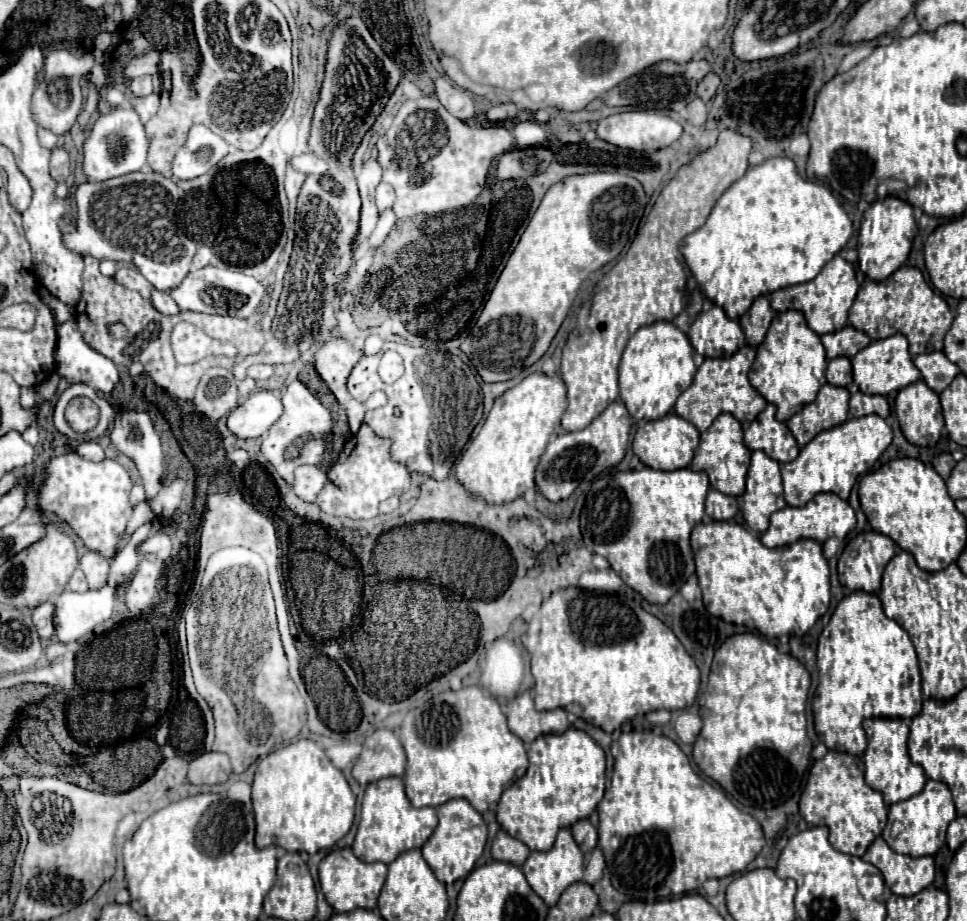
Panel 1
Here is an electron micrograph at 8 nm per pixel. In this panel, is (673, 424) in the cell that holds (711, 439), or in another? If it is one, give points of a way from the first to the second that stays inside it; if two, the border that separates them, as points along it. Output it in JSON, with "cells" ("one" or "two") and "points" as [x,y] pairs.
{"cells":"two","points":[[689,467],[690,462],[692,461],[694,454],[696,453],[697,447],[701,442],[701,433]]}

